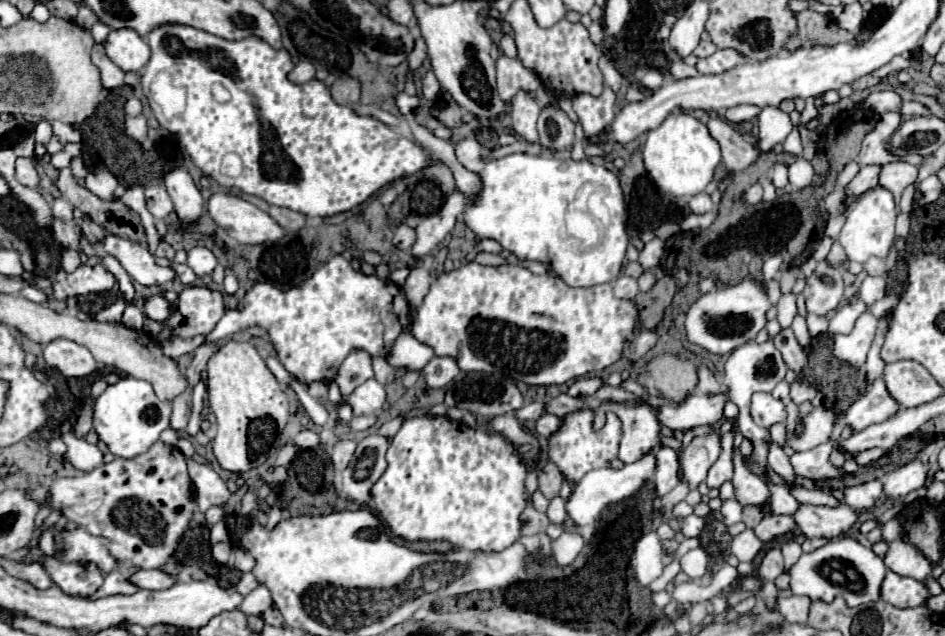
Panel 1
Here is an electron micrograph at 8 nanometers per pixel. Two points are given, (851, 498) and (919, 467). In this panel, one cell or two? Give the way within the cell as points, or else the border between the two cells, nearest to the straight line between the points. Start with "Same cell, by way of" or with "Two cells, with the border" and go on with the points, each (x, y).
Two cells, with the border (881, 479), (884, 498)

